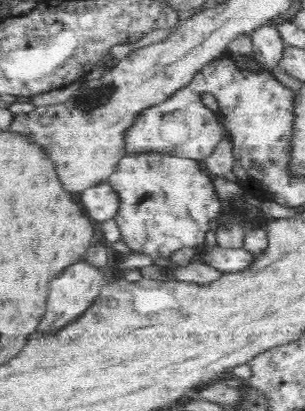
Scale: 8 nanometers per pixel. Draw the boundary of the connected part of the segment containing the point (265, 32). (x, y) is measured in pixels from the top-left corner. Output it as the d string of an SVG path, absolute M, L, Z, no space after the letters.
M278 24L261 25L251 33L251 38L253 47L251 54L267 71L272 72L272 69L279 65L286 48L278 32Z

